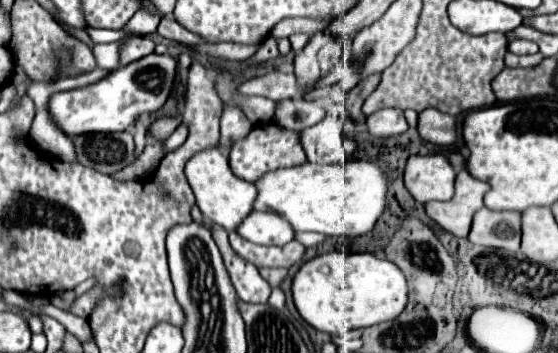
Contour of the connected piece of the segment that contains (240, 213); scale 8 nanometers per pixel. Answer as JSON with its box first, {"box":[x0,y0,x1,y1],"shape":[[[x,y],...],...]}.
{"box":[185,148,257,232],"shape":[[[207,148],[205,152],[197,152],[187,162],[185,174],[195,192],[197,206],[209,222],[215,222],[215,224],[223,226],[227,232],[231,232],[241,224],[241,220],[245,220],[245,216],[251,214],[253,202],[257,196],[257,188],[255,188],[255,184],[245,182],[231,172],[229,158],[223,156],[219,152],[219,148]]]}

